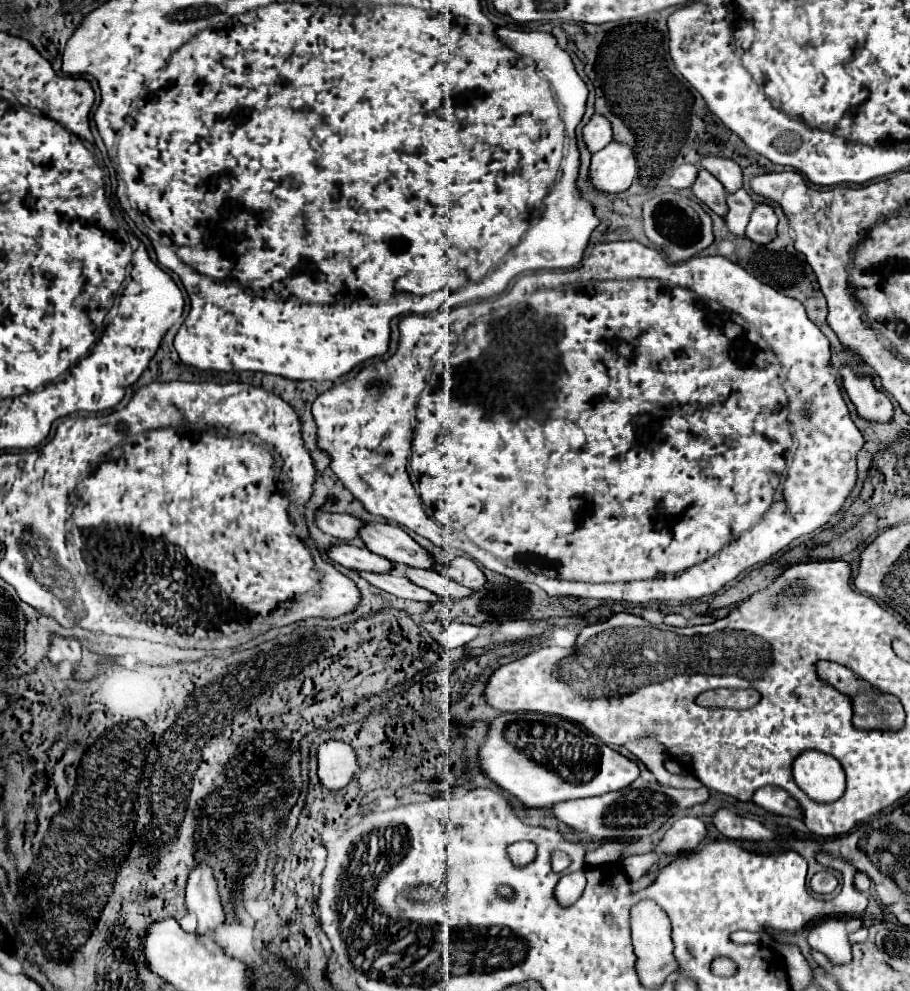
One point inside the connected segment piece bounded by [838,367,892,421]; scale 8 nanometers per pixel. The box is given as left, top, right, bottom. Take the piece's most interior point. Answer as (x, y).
(872, 404)

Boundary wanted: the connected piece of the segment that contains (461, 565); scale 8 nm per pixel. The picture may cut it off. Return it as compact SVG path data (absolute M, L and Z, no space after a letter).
M454 557L454 561L446 561L444 565L440 565L440 561L438 561L434 571L442 573L446 577L452 577L454 581L458 581L460 585L470 587L470 589L484 585L484 573L468 557Z

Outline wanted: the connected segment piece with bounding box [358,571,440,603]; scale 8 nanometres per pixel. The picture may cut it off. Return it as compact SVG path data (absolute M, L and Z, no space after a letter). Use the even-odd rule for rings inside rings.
M360 571L358 575L362 579L366 579L370 585L374 585L374 587L386 591L386 593L392 593L396 597L402 597L402 599L414 599L414 601L426 601L426 603L440 599L432 591L414 585L406 577L396 575L396 573L370 573L370 571Z

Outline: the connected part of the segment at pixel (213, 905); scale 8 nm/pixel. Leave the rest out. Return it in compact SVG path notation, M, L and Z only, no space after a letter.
M196 865L188 877L186 907L198 917L198 933L214 933L224 923L224 909L220 903L216 879L210 865Z

